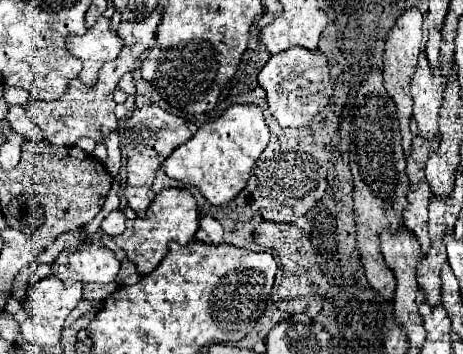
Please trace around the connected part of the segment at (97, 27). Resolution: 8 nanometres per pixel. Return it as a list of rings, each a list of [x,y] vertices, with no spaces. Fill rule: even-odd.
[[[103,16],[91,28],[87,28],[83,36],[69,34],[65,42],[67,42],[69,52],[81,58],[83,62],[79,80],[85,86],[93,86],[103,64],[109,60],[115,60],[123,48],[121,38],[117,38],[117,34],[109,30],[109,20]]]

